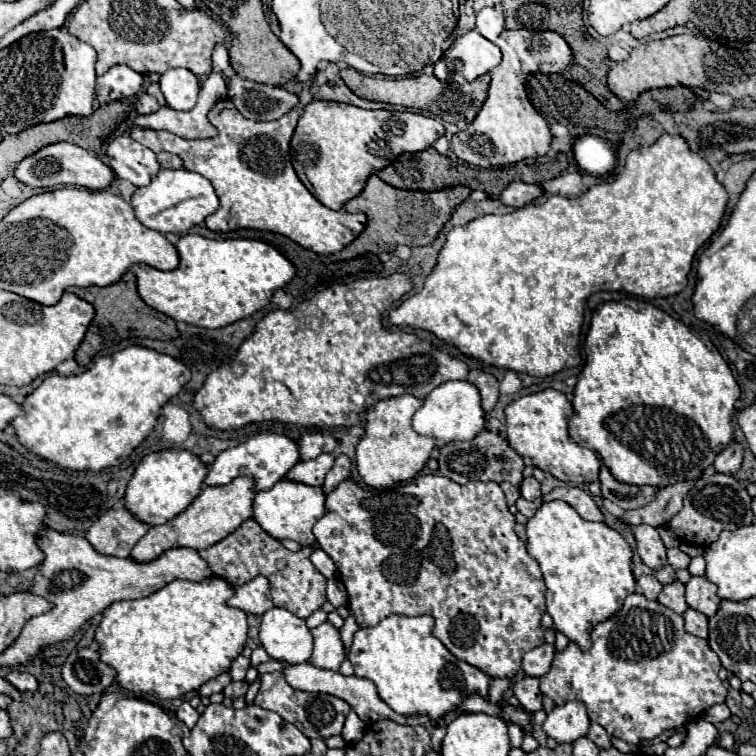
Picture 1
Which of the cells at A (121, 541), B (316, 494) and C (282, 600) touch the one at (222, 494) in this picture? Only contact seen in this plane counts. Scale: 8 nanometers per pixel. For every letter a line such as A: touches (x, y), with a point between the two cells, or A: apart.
A: touches (137, 541)
B: touches (251, 504)
C: touches (225, 536)

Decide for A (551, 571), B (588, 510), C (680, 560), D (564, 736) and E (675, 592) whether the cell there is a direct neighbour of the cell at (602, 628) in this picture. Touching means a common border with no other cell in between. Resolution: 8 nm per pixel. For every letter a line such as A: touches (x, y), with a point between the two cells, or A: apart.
A: touches (597, 624)
B: apart
C: apart
D: touches (581, 702)
E: touches (668, 608)

